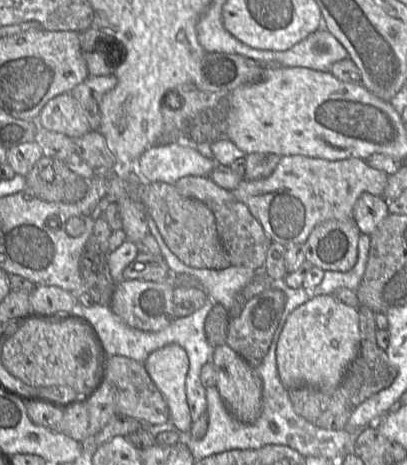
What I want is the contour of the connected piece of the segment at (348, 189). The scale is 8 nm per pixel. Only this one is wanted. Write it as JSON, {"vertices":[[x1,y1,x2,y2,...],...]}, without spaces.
{"vertices":[[302,155,281,158,273,173,263,179,243,179,231,191,260,222,269,238,283,246,303,245,312,230,330,220,353,220,353,207,363,193,383,197,388,176,360,158,330,161]]}

